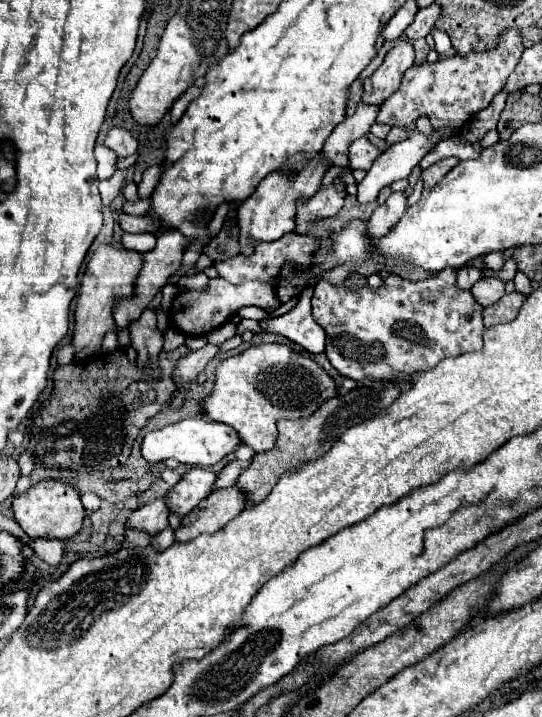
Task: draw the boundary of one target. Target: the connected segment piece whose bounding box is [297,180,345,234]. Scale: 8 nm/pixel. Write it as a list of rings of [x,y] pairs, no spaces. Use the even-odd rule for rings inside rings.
[[[333,180],[329,186],[319,188],[319,192],[307,200],[299,200],[297,210],[297,232],[303,234],[311,220],[335,216],[343,208],[345,200],[345,184],[341,180]]]

